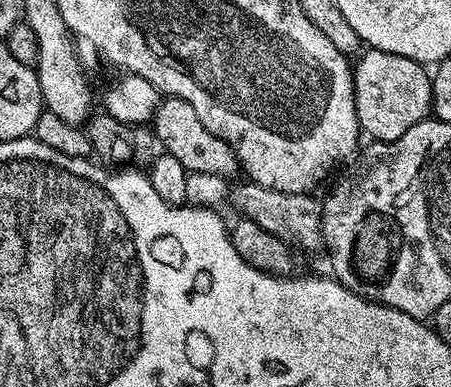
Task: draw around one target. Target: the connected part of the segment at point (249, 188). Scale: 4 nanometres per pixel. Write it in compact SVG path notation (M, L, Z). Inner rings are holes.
M243 181L240 187L232 186L229 191L229 201L242 218L257 221L257 225L273 233L273 237L305 251L323 247L323 206L313 196L311 193L281 193L250 181Z

